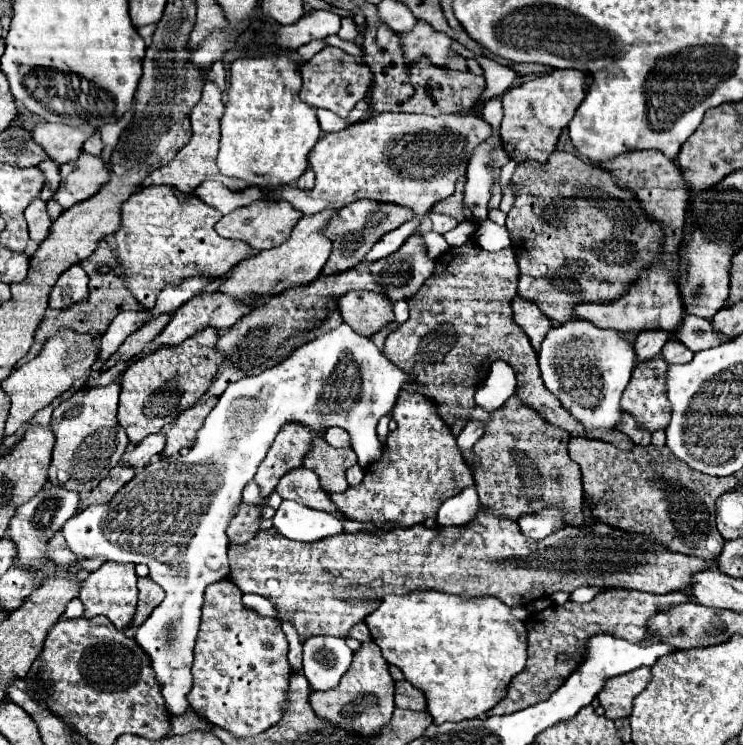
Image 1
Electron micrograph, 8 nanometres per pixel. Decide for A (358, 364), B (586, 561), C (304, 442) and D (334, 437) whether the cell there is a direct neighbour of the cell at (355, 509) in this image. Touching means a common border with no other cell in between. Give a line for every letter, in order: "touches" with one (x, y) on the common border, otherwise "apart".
A: touches (377, 459)
B: touches (400, 527)
C: apart
D: apart

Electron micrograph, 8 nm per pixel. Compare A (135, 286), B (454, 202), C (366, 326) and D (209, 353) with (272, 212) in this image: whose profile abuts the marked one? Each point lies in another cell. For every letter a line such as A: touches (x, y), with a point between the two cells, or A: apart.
A: touches (228, 238)
B: apart
C: apart
D: apart

